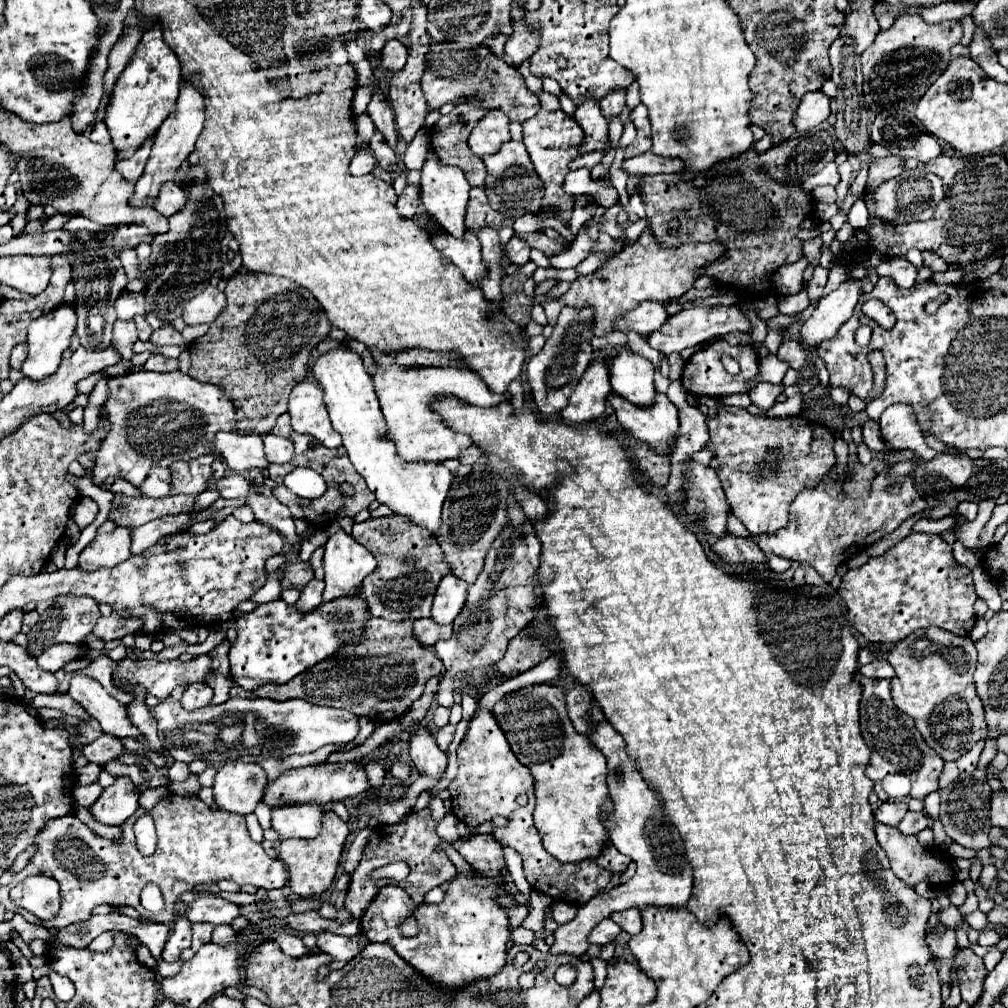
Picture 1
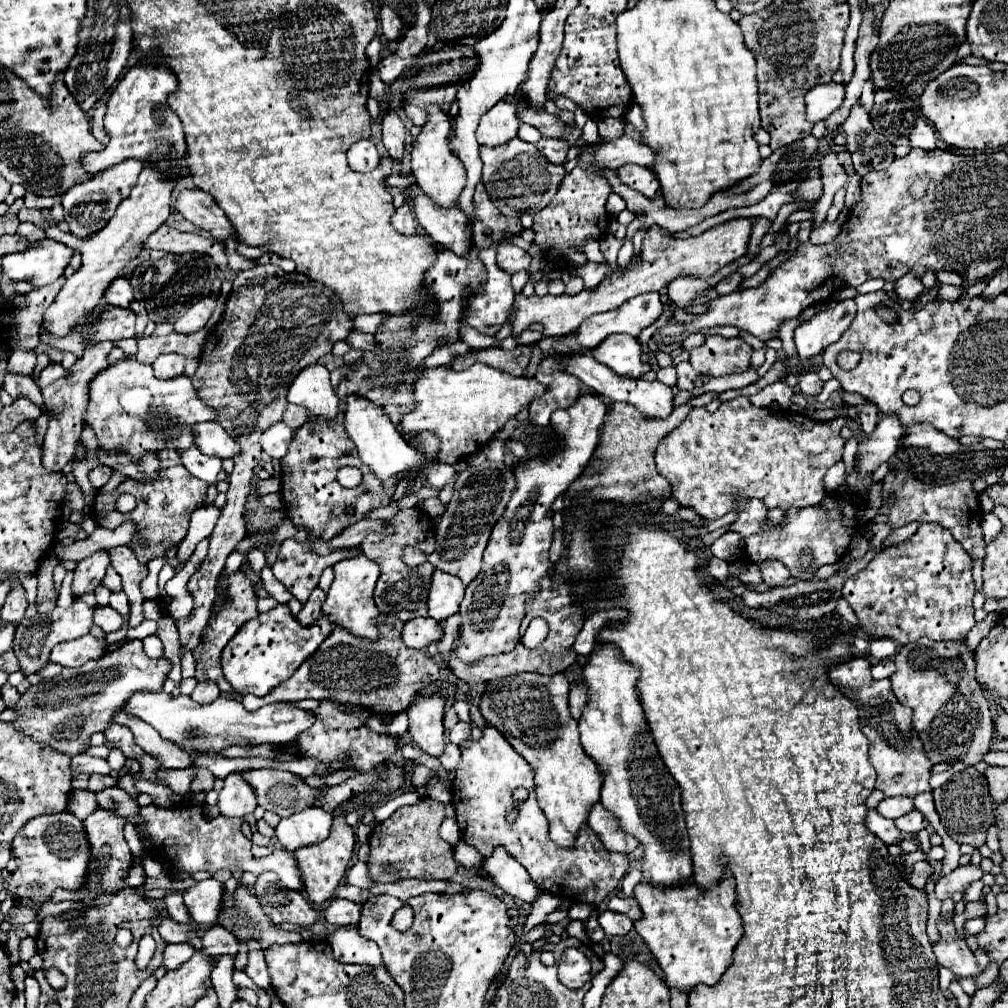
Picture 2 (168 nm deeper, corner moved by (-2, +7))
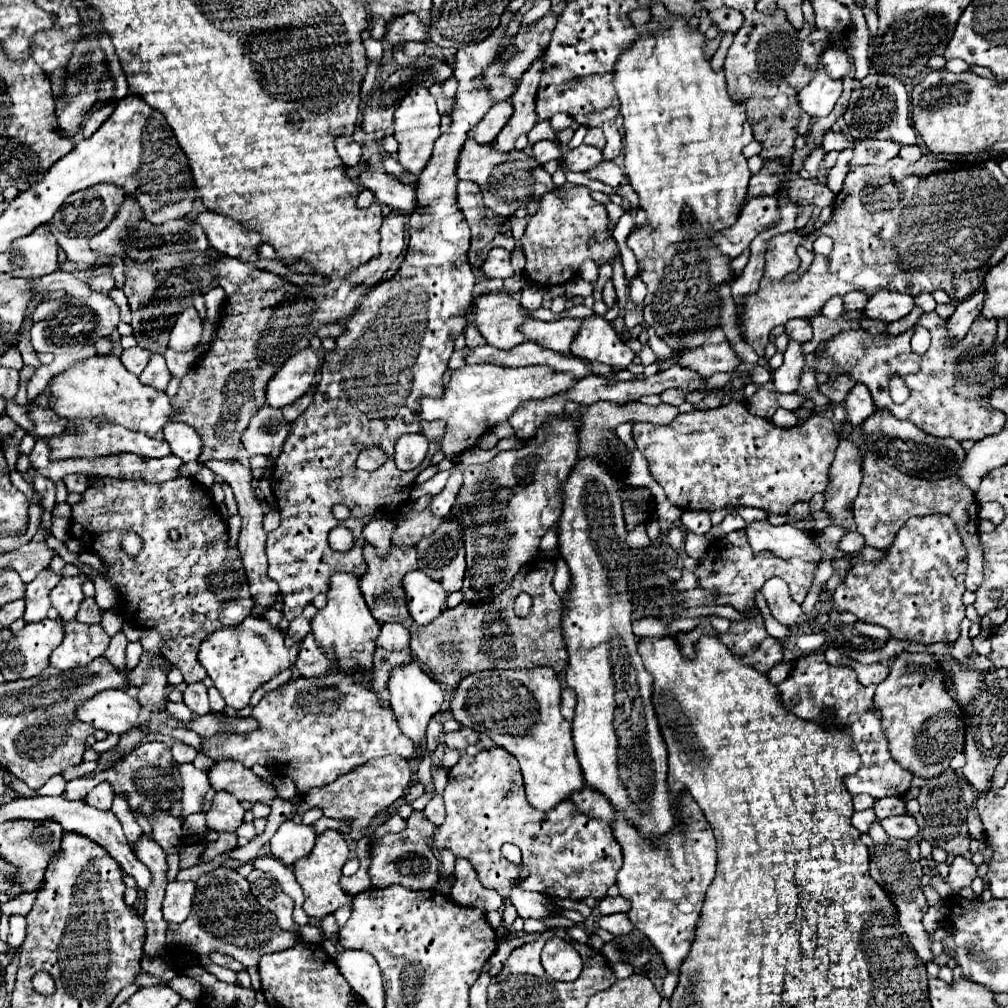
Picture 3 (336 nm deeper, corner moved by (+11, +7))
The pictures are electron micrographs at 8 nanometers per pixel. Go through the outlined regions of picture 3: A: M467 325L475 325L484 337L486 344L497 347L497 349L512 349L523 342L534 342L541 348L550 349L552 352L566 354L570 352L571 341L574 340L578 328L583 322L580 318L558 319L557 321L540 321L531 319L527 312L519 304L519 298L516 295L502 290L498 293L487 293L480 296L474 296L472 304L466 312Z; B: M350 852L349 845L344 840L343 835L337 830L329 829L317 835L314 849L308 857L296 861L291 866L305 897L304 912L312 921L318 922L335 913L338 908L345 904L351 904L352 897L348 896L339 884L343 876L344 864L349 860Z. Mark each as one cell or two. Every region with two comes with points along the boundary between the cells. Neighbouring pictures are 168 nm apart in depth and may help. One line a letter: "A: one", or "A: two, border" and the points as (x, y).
A: two, border (529, 318), (524, 320), (518, 327), (519, 332), (527, 340)
B: one

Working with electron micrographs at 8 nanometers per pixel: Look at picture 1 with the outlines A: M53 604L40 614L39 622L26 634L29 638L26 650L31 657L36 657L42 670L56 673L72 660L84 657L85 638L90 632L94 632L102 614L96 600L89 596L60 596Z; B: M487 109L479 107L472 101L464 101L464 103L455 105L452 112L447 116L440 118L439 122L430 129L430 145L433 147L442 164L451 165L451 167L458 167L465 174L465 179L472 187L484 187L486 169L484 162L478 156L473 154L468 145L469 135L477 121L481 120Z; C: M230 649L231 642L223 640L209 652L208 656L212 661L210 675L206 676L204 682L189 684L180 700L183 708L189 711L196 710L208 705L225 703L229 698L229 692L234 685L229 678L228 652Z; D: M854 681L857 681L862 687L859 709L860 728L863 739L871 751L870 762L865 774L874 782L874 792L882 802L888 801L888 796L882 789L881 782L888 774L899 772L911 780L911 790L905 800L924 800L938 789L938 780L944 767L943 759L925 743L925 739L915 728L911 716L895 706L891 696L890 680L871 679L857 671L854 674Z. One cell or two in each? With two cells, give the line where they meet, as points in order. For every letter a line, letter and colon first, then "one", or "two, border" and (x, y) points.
A: two, border (83, 643), (54, 643), (36, 657)
B: one
C: two, border (203, 683), (212, 690), (213, 694), (209, 702), (210, 704)
D: one

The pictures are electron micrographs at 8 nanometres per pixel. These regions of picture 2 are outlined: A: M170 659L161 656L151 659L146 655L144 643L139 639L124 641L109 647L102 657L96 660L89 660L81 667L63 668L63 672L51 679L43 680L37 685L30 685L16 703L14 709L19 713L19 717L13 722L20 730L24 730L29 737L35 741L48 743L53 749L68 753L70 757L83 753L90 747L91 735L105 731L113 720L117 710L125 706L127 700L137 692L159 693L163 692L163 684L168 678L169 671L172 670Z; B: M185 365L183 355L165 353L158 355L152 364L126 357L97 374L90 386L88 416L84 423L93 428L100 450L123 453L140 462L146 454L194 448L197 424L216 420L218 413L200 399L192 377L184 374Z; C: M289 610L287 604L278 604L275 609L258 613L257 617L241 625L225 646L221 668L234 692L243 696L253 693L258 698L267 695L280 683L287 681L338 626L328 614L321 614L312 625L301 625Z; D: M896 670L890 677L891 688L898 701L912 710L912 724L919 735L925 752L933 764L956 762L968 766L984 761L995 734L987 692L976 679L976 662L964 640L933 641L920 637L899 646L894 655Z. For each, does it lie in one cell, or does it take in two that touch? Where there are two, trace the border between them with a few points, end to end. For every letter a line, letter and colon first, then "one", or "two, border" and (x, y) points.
A: one
B: two, border (152, 364), (153, 373), (160, 378), (169, 378), (183, 374)
C: one
D: one

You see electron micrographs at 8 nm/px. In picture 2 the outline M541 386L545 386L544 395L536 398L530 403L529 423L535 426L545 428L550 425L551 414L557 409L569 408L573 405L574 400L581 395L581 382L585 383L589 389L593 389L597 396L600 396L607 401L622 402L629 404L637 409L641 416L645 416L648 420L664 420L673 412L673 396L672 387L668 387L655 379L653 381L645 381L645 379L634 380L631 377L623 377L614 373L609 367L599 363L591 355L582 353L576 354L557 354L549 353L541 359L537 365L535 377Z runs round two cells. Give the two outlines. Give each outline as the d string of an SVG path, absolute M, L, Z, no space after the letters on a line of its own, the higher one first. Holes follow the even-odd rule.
M583 352L570 355L565 363L565 369L580 379L580 382L585 383L589 389L593 389L595 394L603 398L607 403L622 402L629 404L648 420L664 420L673 412L674 393L671 390L672 387L664 385L664 383L661 383L657 379L645 381L642 378L634 380L631 377L619 376L609 369L609 367L595 360L593 356L584 355Z
M549 353L537 365L534 379L545 386L544 395L530 403L529 423L545 428L557 409L569 408L581 395L580 379L565 369L570 354Z

